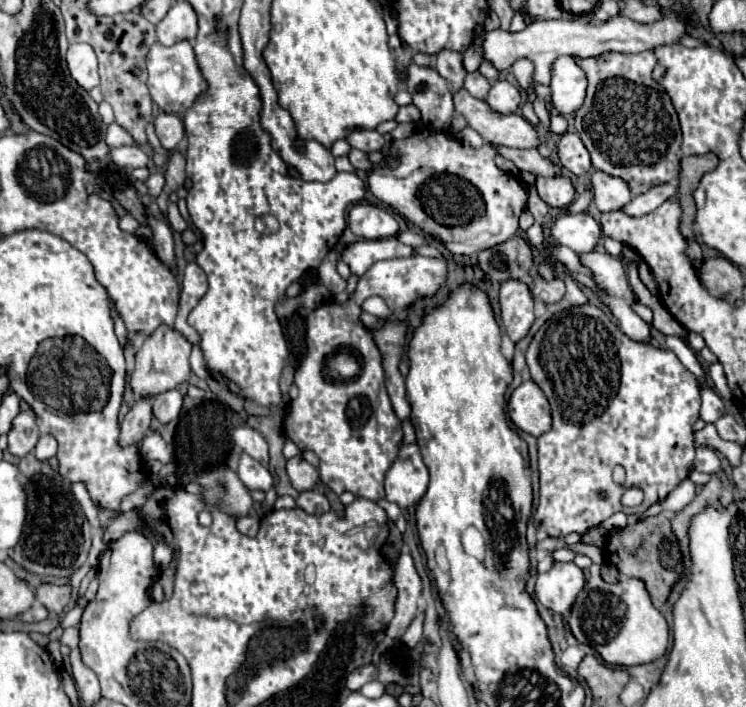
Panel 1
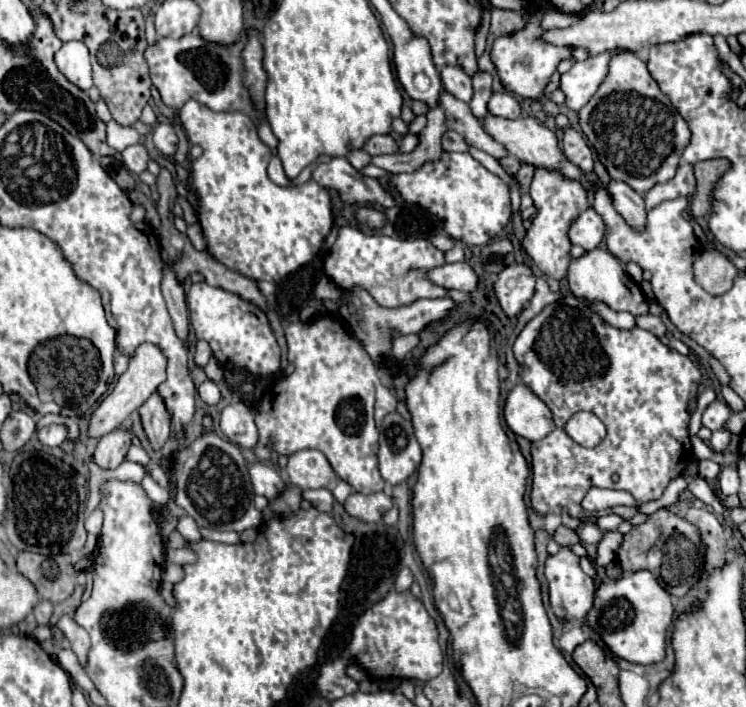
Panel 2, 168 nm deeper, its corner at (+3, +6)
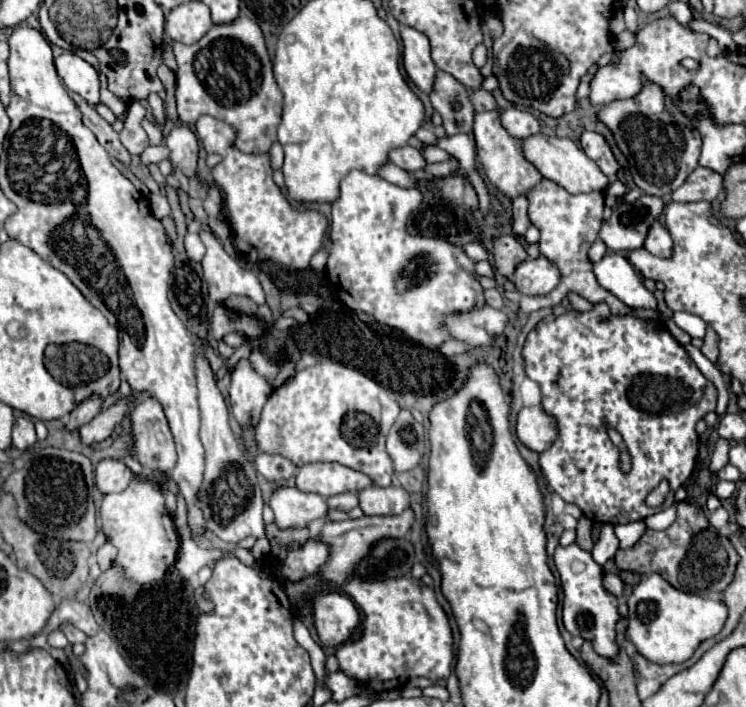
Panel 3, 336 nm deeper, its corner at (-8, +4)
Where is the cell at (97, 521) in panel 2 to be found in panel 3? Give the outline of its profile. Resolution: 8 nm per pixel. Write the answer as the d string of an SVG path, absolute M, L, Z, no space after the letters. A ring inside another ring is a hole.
M105 543L97 552L97 562L102 571L109 569L117 555L117 550L111 543Z

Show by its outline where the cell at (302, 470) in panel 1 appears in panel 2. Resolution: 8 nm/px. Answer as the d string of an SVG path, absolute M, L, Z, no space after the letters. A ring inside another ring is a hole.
M314 449L296 451L290 455L286 473L290 483L300 489L320 489L336 479L336 473L332 471L324 453Z

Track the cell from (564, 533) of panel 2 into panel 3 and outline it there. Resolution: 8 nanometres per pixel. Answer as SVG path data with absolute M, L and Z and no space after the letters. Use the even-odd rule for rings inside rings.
M581 517L577 523L577 545L585 551L593 549L593 539L591 539L591 521L587 517Z

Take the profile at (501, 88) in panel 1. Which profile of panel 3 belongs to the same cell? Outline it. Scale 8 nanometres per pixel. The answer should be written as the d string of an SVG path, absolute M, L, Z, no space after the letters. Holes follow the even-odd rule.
M515 107L501 111L501 123L511 137L521 141L539 133L539 121L531 113L523 113Z

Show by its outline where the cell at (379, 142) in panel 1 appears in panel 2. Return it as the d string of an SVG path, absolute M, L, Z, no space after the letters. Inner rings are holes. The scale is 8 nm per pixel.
M374 135L364 143L362 149L370 155L384 155L384 153L396 153L398 145L390 135Z

